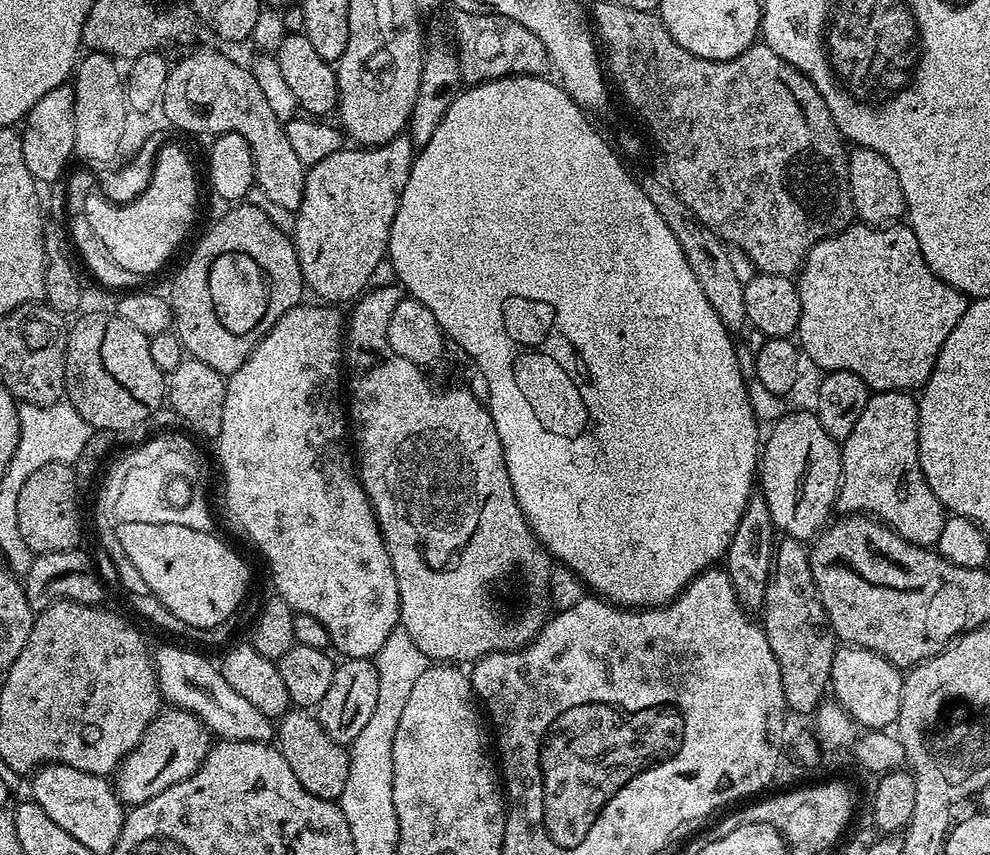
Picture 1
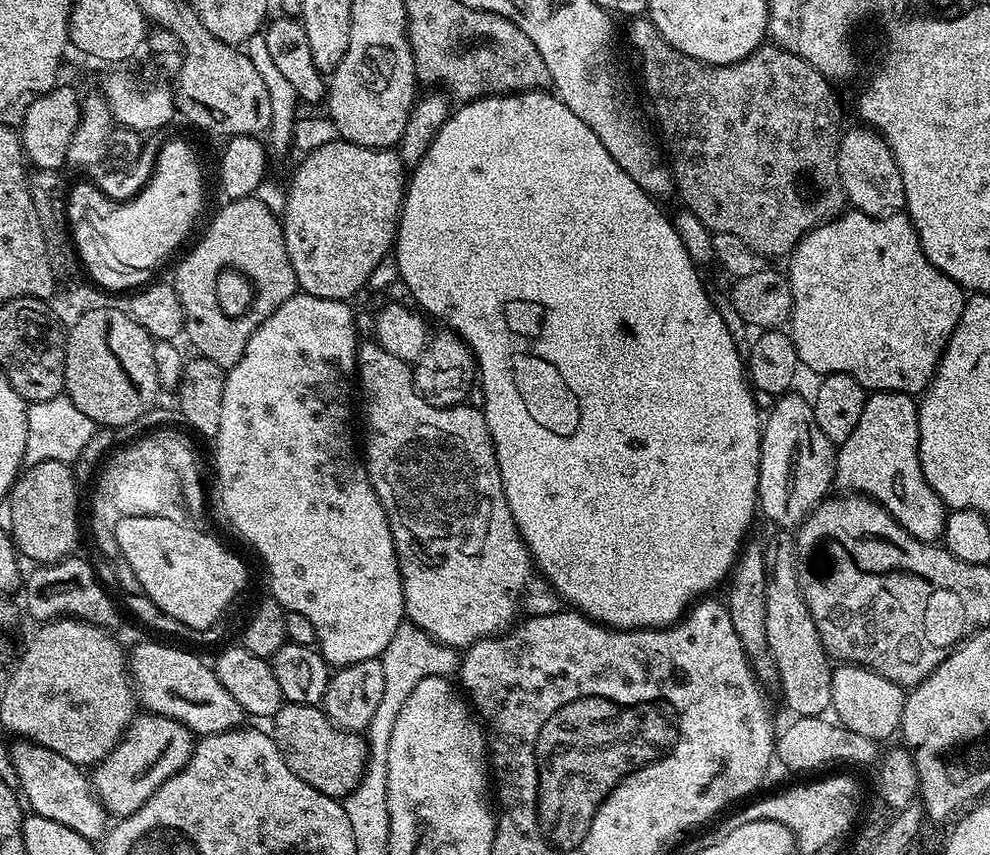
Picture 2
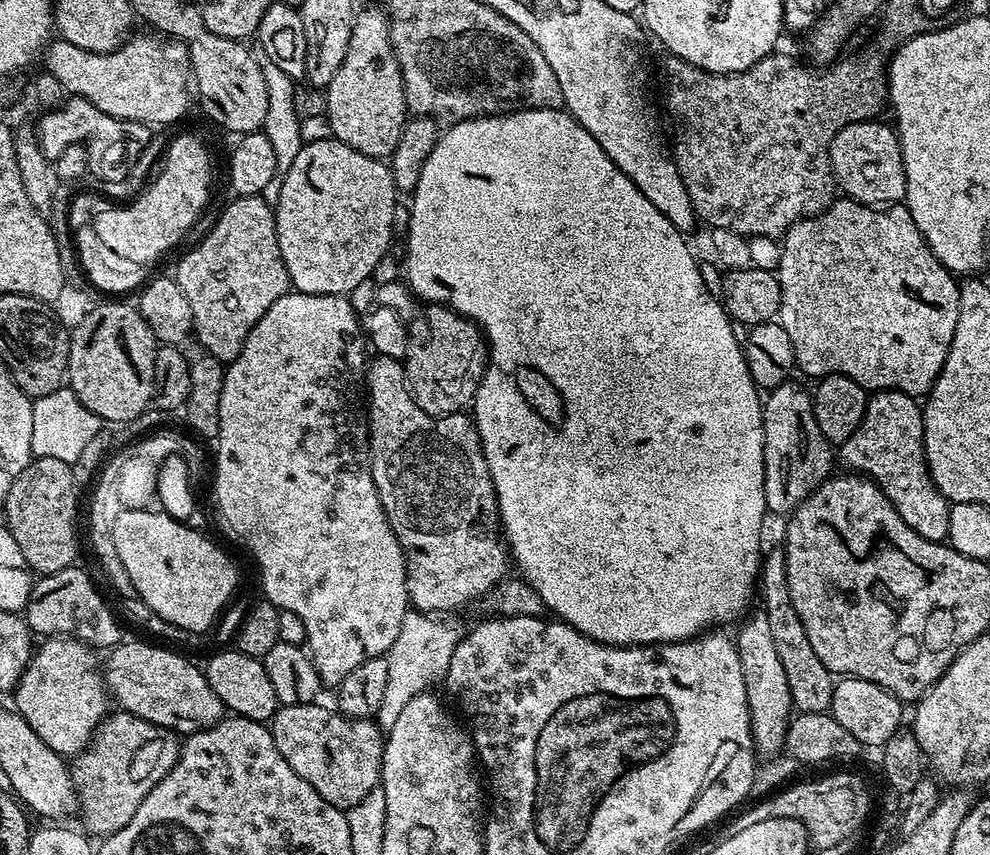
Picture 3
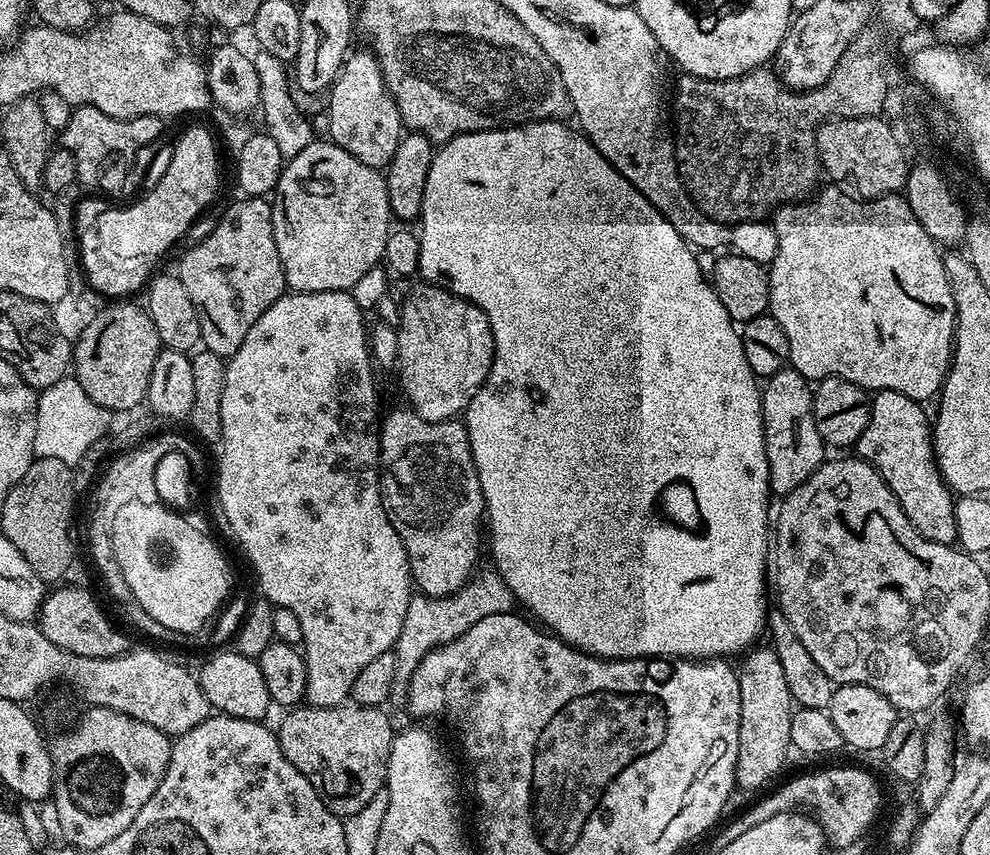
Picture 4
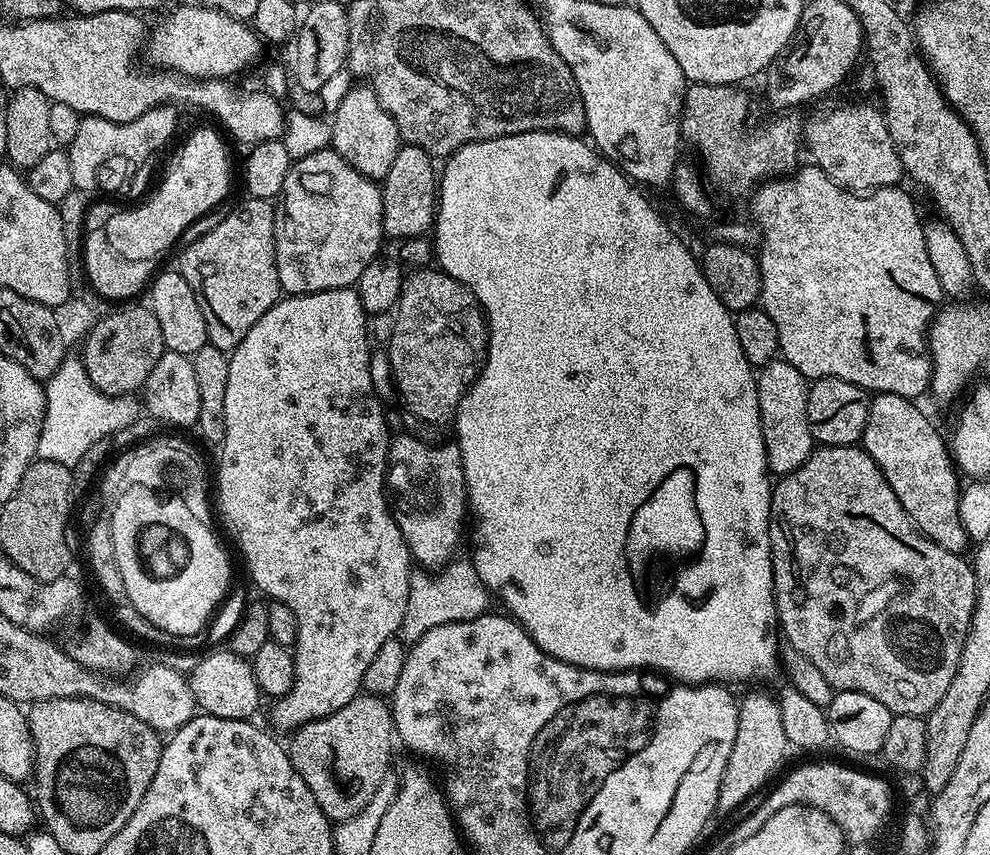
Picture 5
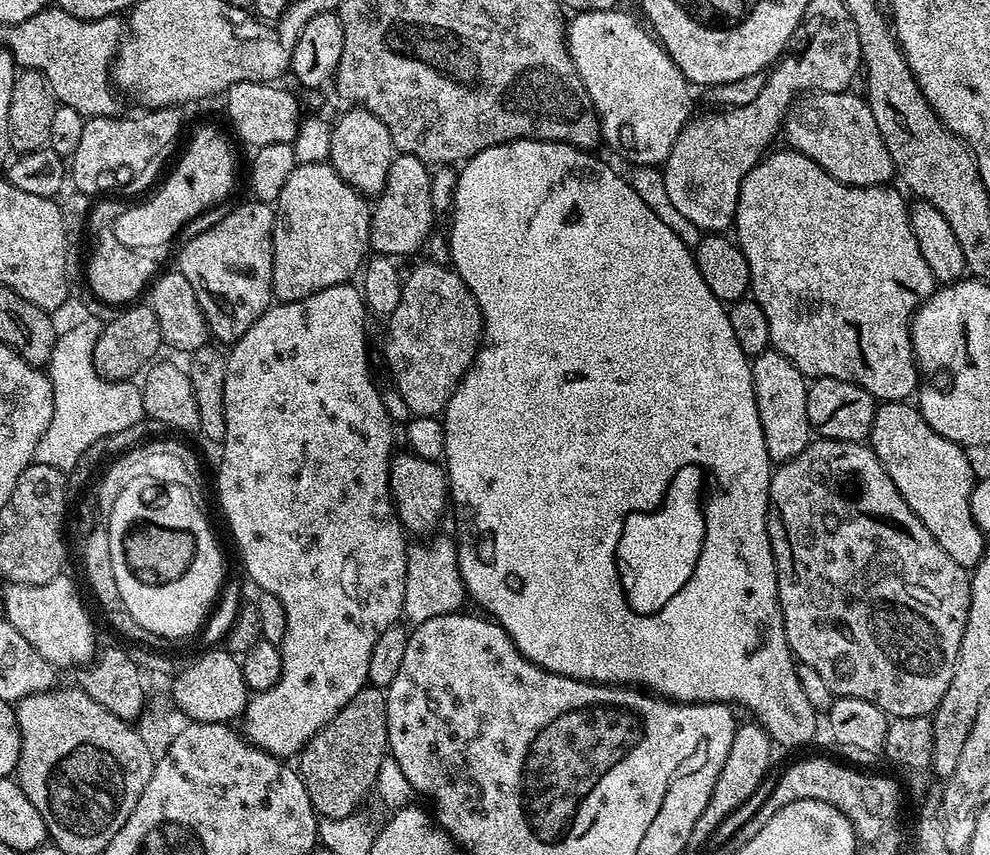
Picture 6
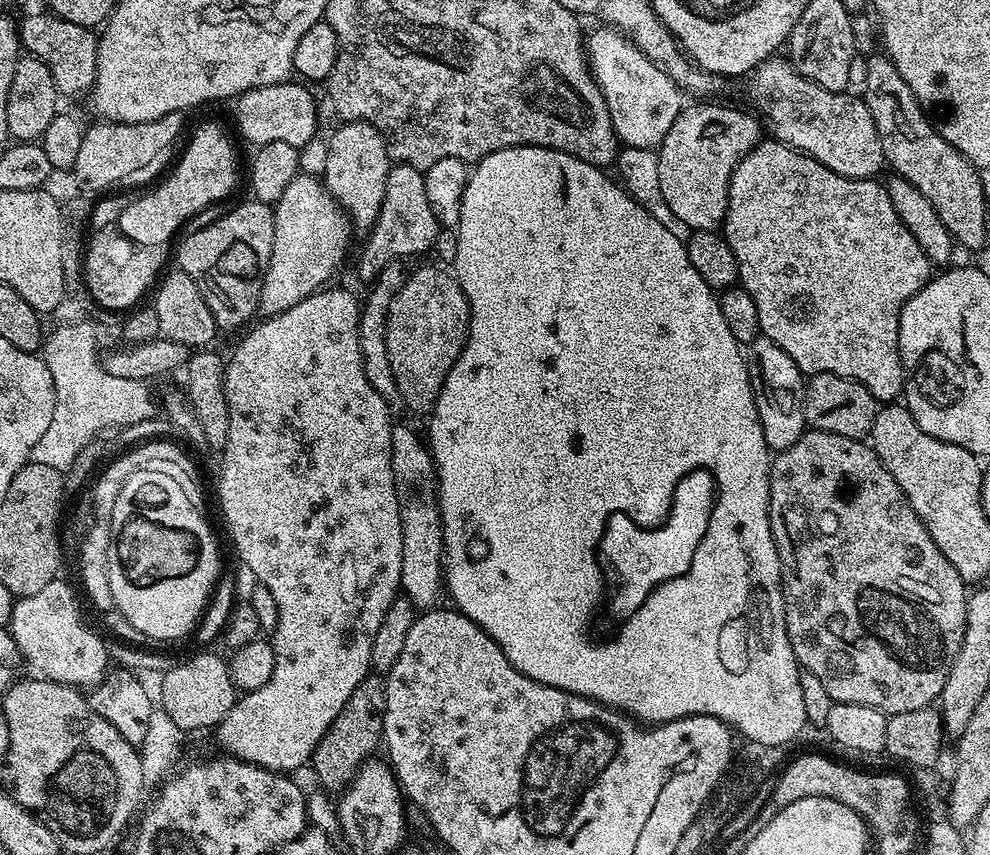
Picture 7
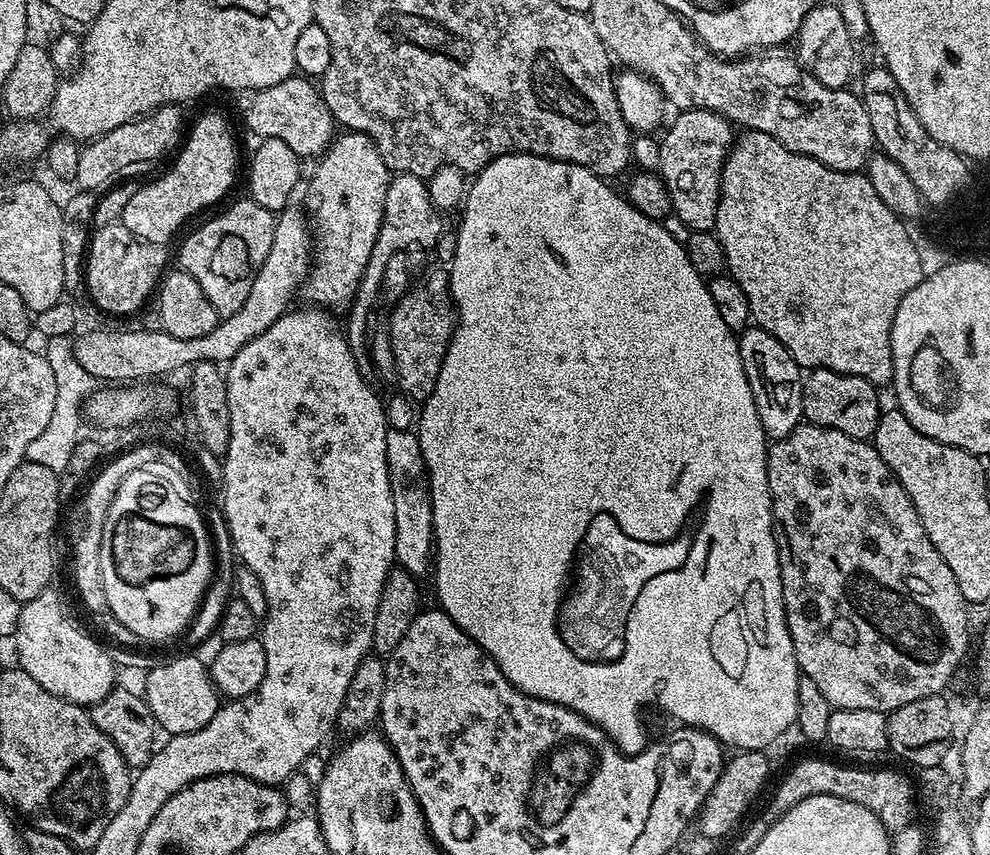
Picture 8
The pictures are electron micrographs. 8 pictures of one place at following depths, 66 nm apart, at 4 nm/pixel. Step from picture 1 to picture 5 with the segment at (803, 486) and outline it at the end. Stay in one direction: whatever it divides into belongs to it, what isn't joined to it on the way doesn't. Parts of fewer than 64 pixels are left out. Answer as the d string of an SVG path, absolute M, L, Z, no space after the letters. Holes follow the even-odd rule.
M777 358L759 369L756 378L758 390L758 410L760 411L760 425L764 449L768 459L768 471L777 477L789 476L814 451L814 441L810 422L808 421L808 389L809 381L790 362Z

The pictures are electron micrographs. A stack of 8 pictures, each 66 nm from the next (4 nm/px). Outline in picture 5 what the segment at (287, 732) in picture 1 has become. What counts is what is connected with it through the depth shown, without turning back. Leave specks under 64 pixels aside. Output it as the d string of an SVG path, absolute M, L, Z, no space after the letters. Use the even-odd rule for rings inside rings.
M361 694L355 696L342 710L317 720L303 724L291 733L292 741L287 741L286 751L294 770L310 786L310 794L322 806L322 810L333 822L349 820L358 815L366 805L377 799L376 791L384 784L388 776L388 763L392 760L394 729L392 726L392 709L389 701L383 696Z

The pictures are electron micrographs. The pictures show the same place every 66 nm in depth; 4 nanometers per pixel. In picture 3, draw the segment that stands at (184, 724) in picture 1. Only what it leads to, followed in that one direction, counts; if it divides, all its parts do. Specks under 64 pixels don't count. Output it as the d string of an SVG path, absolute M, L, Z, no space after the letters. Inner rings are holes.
M116 710L105 716L92 741L70 760L72 786L78 801L78 816L84 819L83 827L99 838L122 830L134 818L138 806L142 806L142 798L170 774L180 756L180 745L177 733L129 712Z

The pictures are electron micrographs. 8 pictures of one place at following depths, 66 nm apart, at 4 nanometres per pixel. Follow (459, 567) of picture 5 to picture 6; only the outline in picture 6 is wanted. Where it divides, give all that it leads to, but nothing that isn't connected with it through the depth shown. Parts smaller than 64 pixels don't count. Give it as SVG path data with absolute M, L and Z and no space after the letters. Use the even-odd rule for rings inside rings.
M436 534L425 539L428 540L425 544L414 544L414 542L408 544L406 594L402 616L412 626L430 622L430 618L438 618L442 614L461 611L466 604L466 593L458 570L453 537L440 535Z

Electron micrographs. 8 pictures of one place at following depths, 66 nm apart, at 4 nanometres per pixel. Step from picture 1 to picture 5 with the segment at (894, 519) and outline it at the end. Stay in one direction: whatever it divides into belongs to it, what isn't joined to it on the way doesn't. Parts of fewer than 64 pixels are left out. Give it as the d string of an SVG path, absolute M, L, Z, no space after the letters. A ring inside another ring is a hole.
M882 392L873 395L870 400L870 414L866 418L862 447L870 454L870 458L874 458L886 482L890 482L890 490L898 494L898 502L902 502L906 514L910 514L912 521L920 527L920 531L934 542L938 542L942 550L963 553L964 547L969 547L970 541L960 517L962 480L953 461L949 441L945 437L944 440L940 437L940 432L932 425L931 418L918 405L919 403L898 394Z

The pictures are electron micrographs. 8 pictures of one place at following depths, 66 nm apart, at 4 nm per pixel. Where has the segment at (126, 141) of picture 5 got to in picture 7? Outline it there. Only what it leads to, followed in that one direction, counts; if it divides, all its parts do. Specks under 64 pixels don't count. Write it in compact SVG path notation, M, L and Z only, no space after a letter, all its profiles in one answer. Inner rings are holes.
M185 113L162 114L154 122L138 122L137 124L113 124L111 122L96 122L93 128L83 129L82 146L79 147L77 161L71 168L70 176L76 179L79 191L84 194L110 194L110 182L118 180L116 176L124 176L158 156L170 140L177 143L185 135Z

